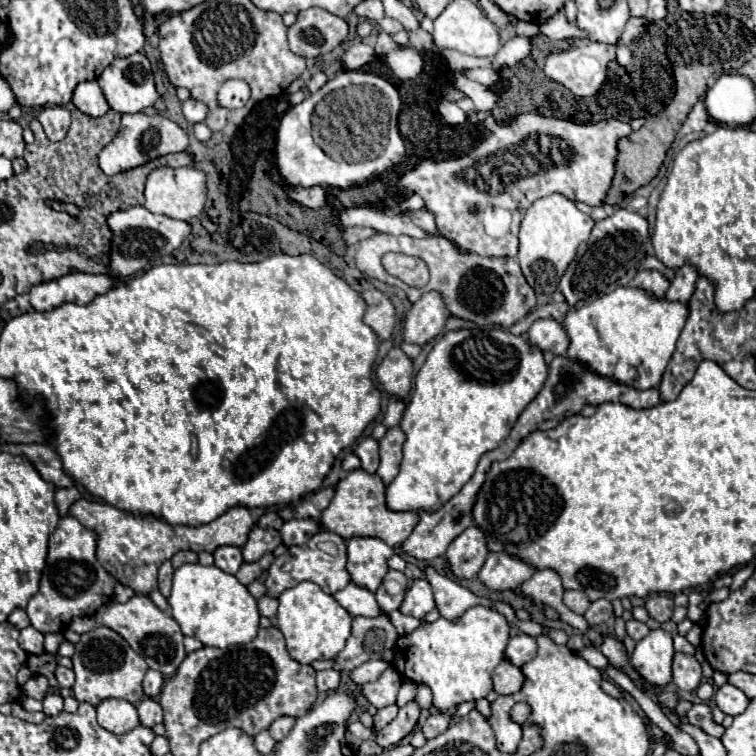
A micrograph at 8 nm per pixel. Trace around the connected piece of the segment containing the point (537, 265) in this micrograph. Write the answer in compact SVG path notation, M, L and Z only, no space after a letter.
M550 194L544 198L538 198L524 214L520 224L520 250L518 250L518 262L522 268L524 278L528 284L536 290L536 294L550 296L566 272L568 264L574 260L578 244L582 240L588 240L592 232L594 220L580 212L576 204L562 194Z

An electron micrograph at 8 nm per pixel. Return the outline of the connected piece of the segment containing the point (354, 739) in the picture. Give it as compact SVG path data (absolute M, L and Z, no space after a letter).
M352 722L346 726L346 742L352 746L352 750L358 750L358 746L368 738L372 738L372 730L364 728L360 722Z

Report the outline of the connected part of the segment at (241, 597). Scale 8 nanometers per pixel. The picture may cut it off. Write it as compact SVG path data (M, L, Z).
M184 564L174 570L168 604L182 634L198 638L204 646L228 648L234 644L252 642L252 638L256 638L260 620L256 600L232 574L226 574L216 566Z

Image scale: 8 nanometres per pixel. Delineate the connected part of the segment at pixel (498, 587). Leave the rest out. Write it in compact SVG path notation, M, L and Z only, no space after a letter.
M498 552L498 554L488 554L482 570L478 572L478 580L494 590L494 592L504 592L504 590L518 590L522 582L526 582L534 574L534 568L510 554Z

